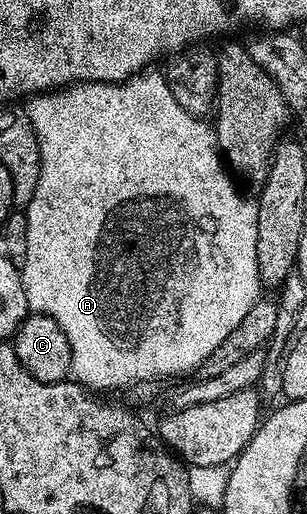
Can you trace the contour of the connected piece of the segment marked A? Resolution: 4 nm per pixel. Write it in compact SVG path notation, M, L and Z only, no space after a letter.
M156 71L136 73L133 77L126 78L125 81L81 81L75 85L69 85L67 88L35 94L27 98L26 101L26 112L36 132L38 151L40 152L38 187L34 187L34 195L26 207L28 215L26 255L23 265L20 266L22 283L26 287L26 303L31 312L41 313L54 319L54 323L58 323L58 327L62 327L62 331L66 331L66 339L70 343L70 359L72 360L71 376L89 391L124 388L127 390L140 381L160 381L165 379L164 377L180 377L183 373L195 374L197 367L210 355L214 355L214 351L218 347L222 347L222 339L226 339L226 335L230 335L230 331L234 331L234 327L238 327L238 323L242 323L242 319L246 319L246 315L250 315L250 307L254 307L254 303L261 300L262 297L262 293L260 293L262 286L258 275L258 211L256 210L256 201L253 198L243 197L236 190L235 183L228 178L229 170L226 168L222 154L216 144L215 132L209 126L207 129L203 120L190 115L190 111L186 111L186 107L180 106L178 99L174 99L174 91L170 91L168 78L163 72L152 72Z

